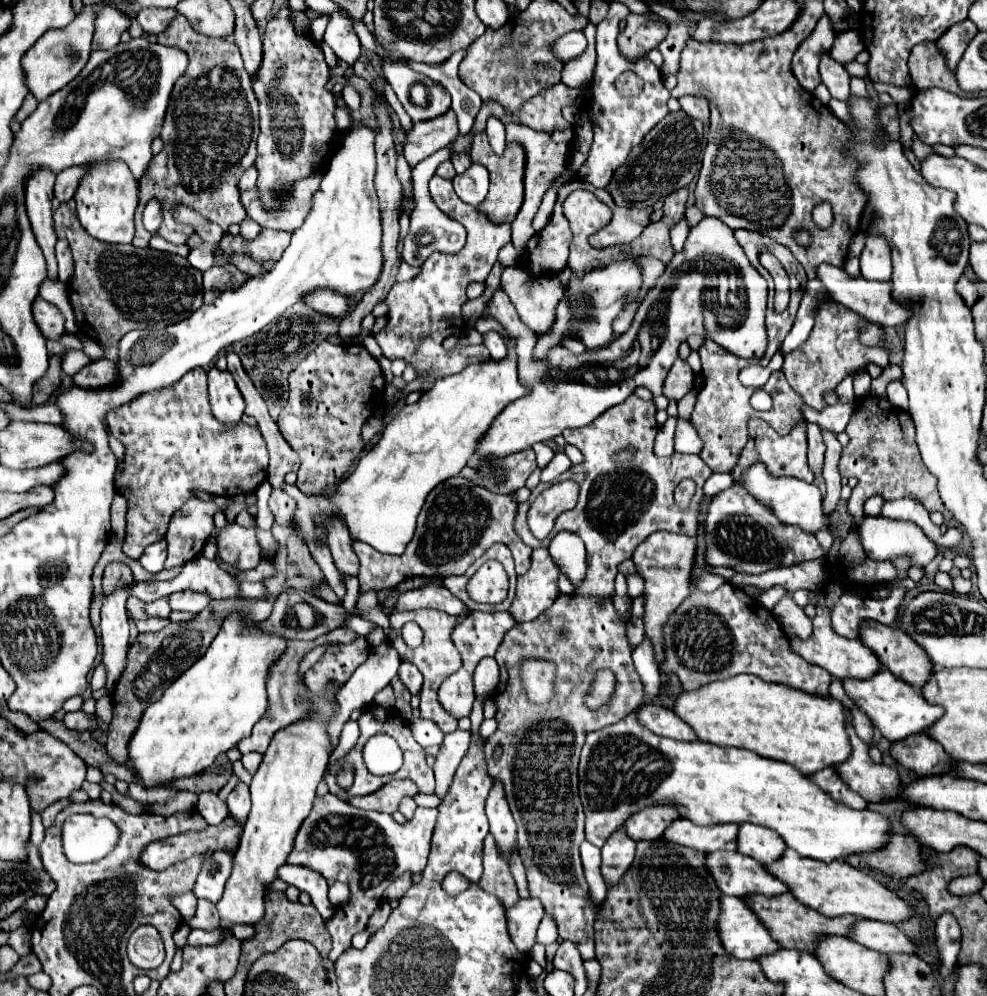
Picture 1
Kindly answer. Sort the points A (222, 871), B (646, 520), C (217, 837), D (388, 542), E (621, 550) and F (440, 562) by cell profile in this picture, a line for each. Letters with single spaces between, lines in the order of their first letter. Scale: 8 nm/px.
A
B E
C
D
F

